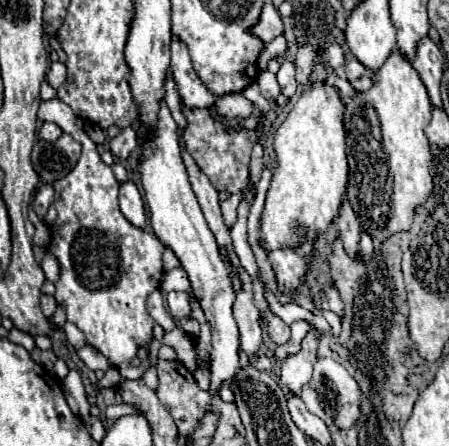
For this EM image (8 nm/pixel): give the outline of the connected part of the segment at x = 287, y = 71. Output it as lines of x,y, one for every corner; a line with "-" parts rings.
284,60
280,70
278,70
278,84
280,84
280,92
286,98
292,98
296,92
296,80
294,80
294,64
290,60

